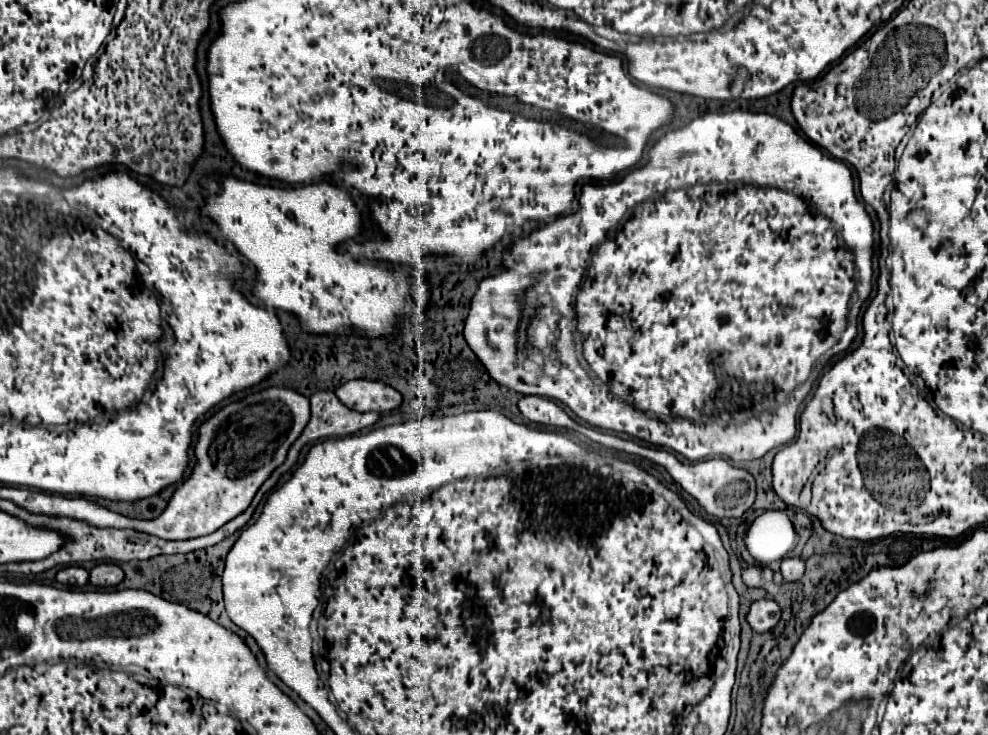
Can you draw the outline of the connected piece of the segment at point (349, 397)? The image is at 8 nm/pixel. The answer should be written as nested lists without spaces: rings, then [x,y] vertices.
[[[350,380],[336,390],[336,396],[358,412],[388,412],[402,404],[398,390],[374,380]]]

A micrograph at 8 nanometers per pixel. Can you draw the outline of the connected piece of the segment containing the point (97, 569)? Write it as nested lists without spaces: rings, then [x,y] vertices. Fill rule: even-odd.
[[[104,562],[104,564],[96,564],[92,570],[90,570],[90,582],[94,586],[116,586],[120,584],[124,578],[124,572],[120,566],[112,564],[112,562]]]

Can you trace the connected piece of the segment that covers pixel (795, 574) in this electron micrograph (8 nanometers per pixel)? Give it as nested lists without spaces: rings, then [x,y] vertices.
[[[786,558],[782,562],[782,568],[780,568],[780,574],[786,582],[796,582],[804,576],[804,560],[800,558]]]

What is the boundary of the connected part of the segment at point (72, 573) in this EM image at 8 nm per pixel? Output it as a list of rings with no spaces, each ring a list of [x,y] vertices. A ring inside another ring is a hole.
[[[66,566],[56,574],[60,584],[68,586],[84,586],[88,582],[88,572],[82,566]]]

